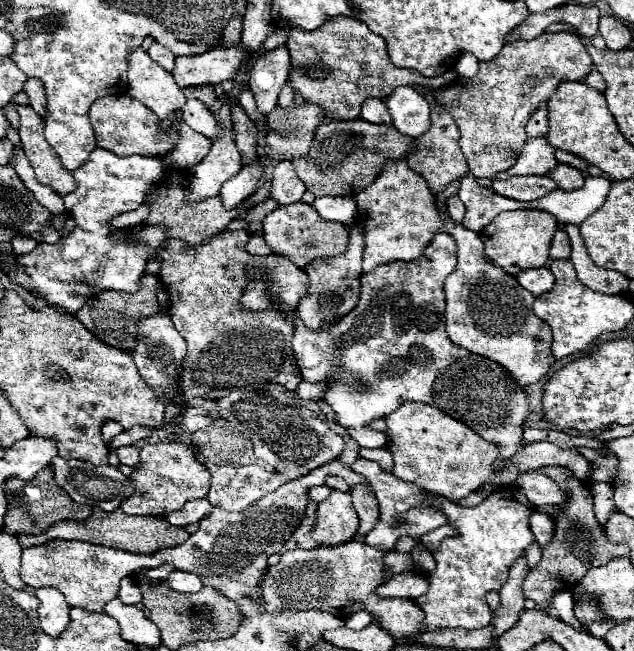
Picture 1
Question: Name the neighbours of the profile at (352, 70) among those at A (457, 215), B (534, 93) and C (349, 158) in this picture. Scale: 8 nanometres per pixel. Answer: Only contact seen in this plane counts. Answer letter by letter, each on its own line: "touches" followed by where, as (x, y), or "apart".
A: apart
B: touches (448, 84)
C: touches (343, 119)

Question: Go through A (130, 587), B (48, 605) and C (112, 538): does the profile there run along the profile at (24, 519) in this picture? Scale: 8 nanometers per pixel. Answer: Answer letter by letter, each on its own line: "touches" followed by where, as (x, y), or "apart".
A: apart
B: apart
C: touches (55, 523)

